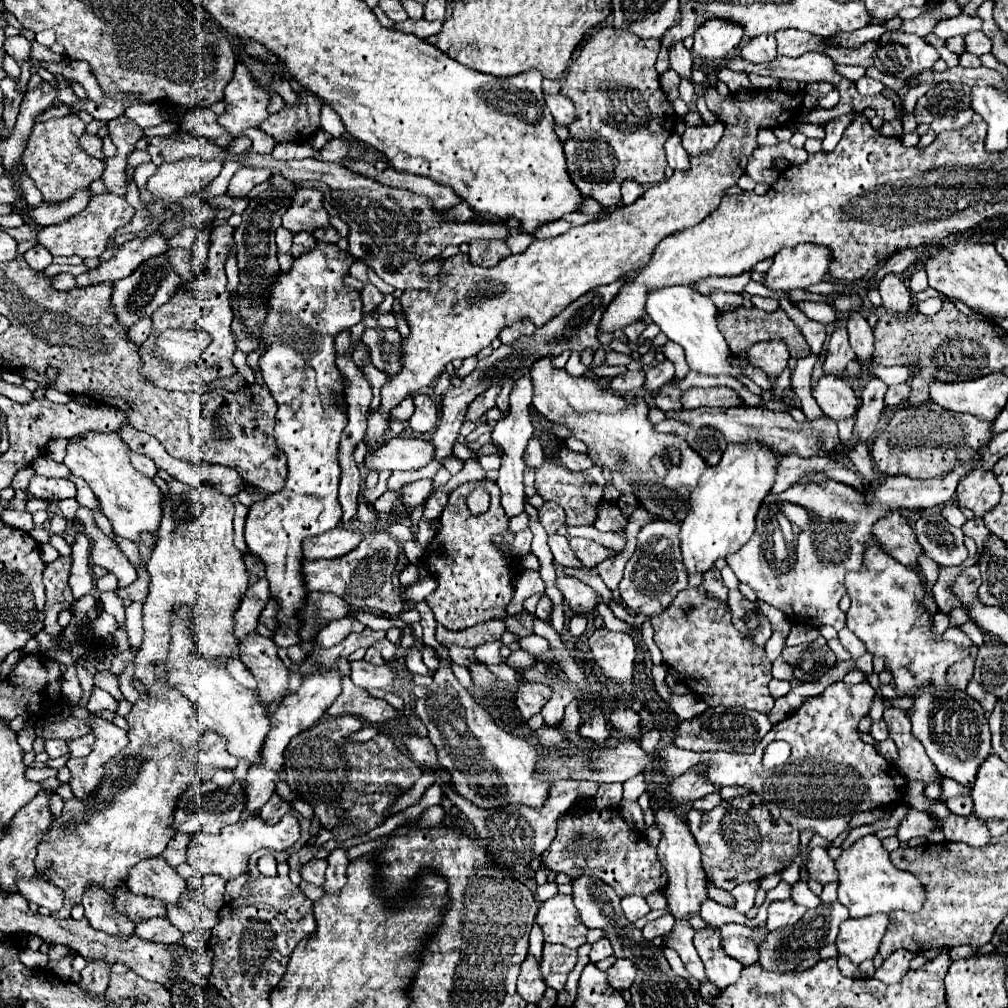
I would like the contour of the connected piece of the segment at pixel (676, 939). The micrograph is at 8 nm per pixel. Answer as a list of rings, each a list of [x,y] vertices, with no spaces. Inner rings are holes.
[[[674,922],[674,928],[668,934],[666,946],[680,954],[686,970],[700,982],[700,980],[704,980],[704,968],[702,968],[702,960],[694,948],[694,944],[692,944],[692,936],[694,936],[694,928],[690,924]]]

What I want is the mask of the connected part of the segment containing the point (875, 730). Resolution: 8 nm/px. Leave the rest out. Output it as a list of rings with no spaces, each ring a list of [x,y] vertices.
[[[878,720],[878,722],[872,722],[872,728],[870,728],[870,734],[874,736],[876,742],[882,742],[888,738],[888,726],[884,720]]]

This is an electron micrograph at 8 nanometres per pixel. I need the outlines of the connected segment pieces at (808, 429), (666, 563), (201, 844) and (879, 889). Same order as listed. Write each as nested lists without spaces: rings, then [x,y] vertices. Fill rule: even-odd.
[[[696,408],[696,410],[670,410],[666,412],[666,418],[674,418],[678,422],[684,422],[692,428],[714,428],[718,430],[724,440],[728,442],[742,442],[748,438],[756,438],[762,444],[770,446],[778,454],[798,454],[804,458],[810,456],[830,456],[834,446],[838,444],[838,426],[830,418],[820,418],[814,422],[796,422],[790,418],[788,412],[772,412],[766,408]]]
[[[658,520],[658,522],[650,522],[646,524],[640,534],[638,534],[638,546],[636,552],[632,554],[632,558],[628,560],[626,568],[624,568],[624,578],[620,580],[620,600],[624,602],[624,606],[632,612],[632,614],[644,614],[646,618],[660,614],[666,606],[670,606],[670,602],[676,598],[676,594],[680,590],[684,590],[688,586],[688,572],[682,564],[682,554],[680,554],[680,542],[678,542],[678,526],[666,520]]]
[[[286,814],[278,824],[270,826],[266,824],[260,816],[248,816],[238,820],[236,824],[228,824],[226,828],[222,828],[216,836],[204,834],[204,832],[196,832],[188,844],[188,862],[198,870],[200,876],[208,876],[208,874],[218,874],[224,880],[232,880],[236,876],[240,876],[246,866],[248,866],[248,858],[260,850],[260,848],[270,848],[270,850],[288,850],[300,836],[300,826],[298,820],[292,814]]]
[[[864,836],[856,840],[850,848],[846,848],[836,860],[836,870],[840,874],[838,900],[850,910],[850,918],[862,918],[874,912],[890,914],[894,910],[916,912],[926,900],[926,890],[922,888],[922,882],[910,872],[900,872],[890,862],[888,852],[876,836]]]

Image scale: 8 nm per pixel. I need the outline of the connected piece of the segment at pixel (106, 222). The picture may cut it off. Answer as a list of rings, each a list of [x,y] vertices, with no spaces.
[[[104,192],[90,200],[90,204],[76,216],[61,223],[53,224],[41,229],[38,242],[50,248],[52,256],[80,256],[80,258],[96,258],[106,250],[108,238],[122,226],[126,226],[134,216],[134,208],[126,202],[124,196]]]

